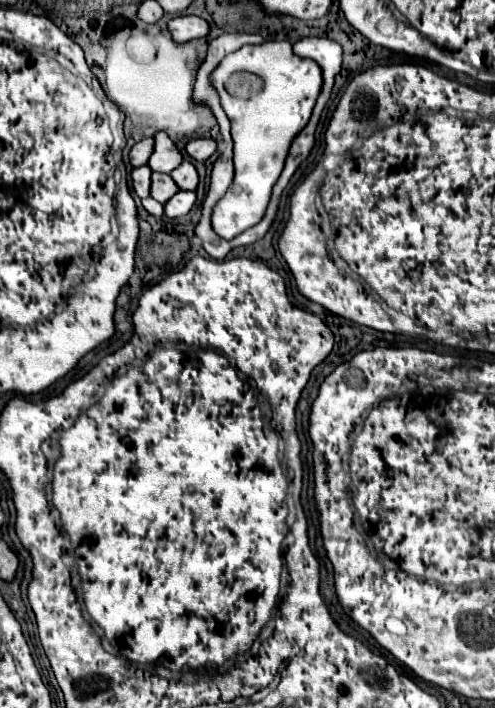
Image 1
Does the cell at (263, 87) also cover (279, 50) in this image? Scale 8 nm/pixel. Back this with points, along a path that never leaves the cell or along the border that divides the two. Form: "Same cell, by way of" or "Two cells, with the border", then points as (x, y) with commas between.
Same cell, by way of (270, 71)

